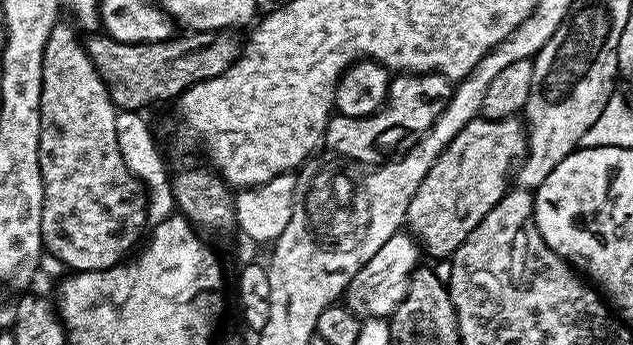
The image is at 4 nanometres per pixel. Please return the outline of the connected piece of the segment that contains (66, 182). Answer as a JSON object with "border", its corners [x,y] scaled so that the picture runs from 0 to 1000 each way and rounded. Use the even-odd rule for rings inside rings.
{"border":[[[88,67],[84,78],[84,90],[77,101],[77,125],[71,125],[71,171],[65,183],[68,238],[65,241],[65,426],[62,429],[62,470],[65,472],[65,519],[68,522],[68,551],[71,554],[68,609],[65,612],[65,681],[68,684],[68,719],[76,736],[82,733],[96,765],[107,768],[107,783],[133,791],[134,786],[153,786],[155,780],[171,780],[186,768],[221,707],[220,684],[224,681],[226,661],[234,661],[235,652],[232,638],[234,577],[226,528],[207,504],[197,461],[191,449],[191,426],[185,426],[185,380],[182,377],[185,319],[175,299],[172,264],[153,206],[147,171],[141,171],[136,128],[128,116],[128,107],[125,119],[126,87],[117,70],[112,70],[114,75],[100,70]]]}

